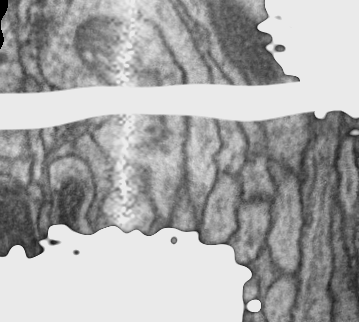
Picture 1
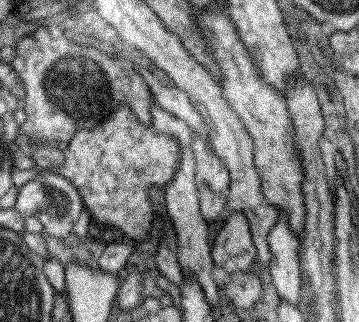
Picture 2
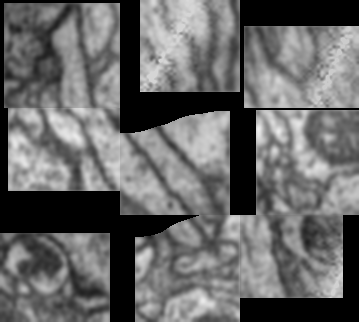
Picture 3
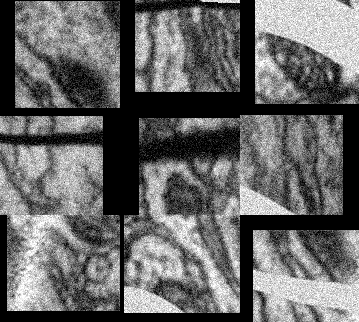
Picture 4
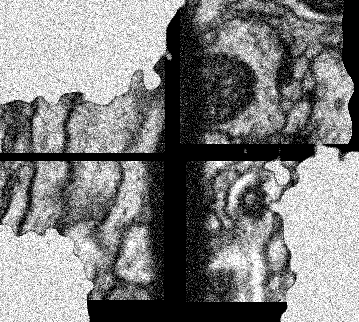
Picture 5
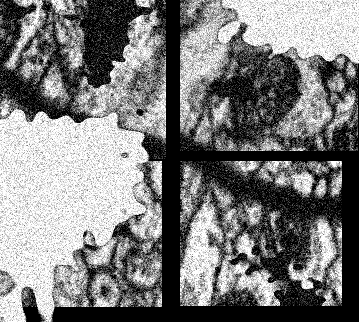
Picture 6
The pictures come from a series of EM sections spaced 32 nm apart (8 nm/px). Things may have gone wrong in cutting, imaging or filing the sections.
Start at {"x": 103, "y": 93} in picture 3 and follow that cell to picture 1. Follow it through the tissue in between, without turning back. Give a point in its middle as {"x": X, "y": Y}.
{"x": 255, "y": 215}

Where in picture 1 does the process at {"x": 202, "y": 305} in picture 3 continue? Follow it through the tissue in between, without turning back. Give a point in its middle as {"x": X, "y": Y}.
{"x": 89, "y": 45}

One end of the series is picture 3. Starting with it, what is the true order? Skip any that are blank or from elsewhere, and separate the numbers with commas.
3, 2, 5, 6, 4, 1

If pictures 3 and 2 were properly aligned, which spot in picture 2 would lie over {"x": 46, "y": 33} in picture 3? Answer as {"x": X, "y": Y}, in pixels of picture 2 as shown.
{"x": 161, "y": 196}

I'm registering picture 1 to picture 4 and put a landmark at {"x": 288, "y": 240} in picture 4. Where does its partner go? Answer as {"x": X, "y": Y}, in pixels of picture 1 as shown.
{"x": 208, "y": 42}

